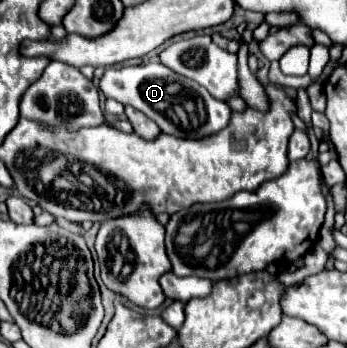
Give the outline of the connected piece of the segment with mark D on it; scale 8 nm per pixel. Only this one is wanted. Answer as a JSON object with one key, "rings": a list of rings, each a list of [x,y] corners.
{"rings":[[[161,62],[125,66],[125,68],[109,68],[105,70],[99,88],[107,98],[115,98],[125,106],[133,106],[135,110],[151,118],[165,134],[179,136],[179,138],[197,140],[203,136],[211,136],[223,130],[229,124],[231,114],[233,114],[227,102],[215,100],[203,86],[175,74]]]}

